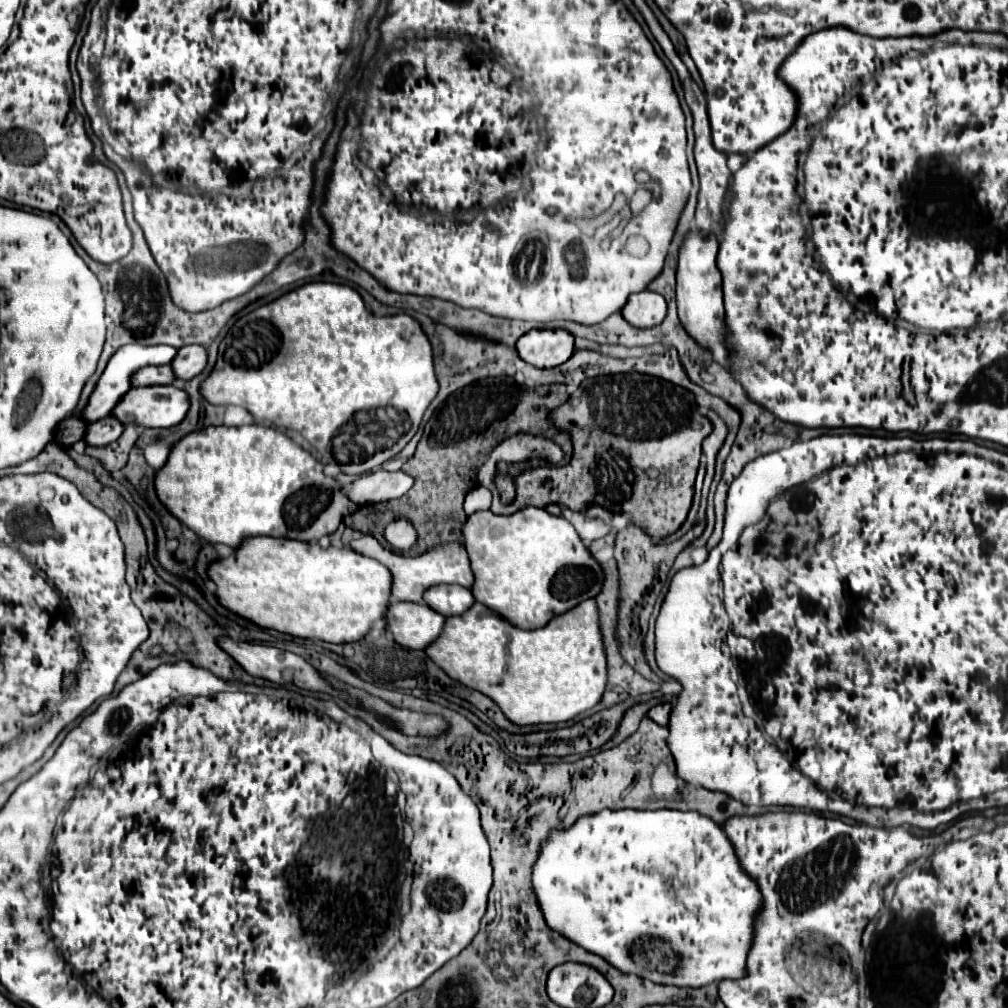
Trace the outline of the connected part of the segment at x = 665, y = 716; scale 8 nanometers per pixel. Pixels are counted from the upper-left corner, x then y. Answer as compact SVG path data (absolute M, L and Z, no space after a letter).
M664 702L664 704L656 704L654 708L648 710L648 718L654 720L656 724L660 724L660 726L668 726L670 710L672 710L672 706L670 706L668 702Z

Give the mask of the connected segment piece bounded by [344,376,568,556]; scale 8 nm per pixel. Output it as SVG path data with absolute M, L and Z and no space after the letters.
M504 376L482 378L456 390L426 422L414 456L402 466L402 470L414 478L410 492L398 500L360 506L354 514L344 518L344 524L360 530L362 534L374 536L380 544L384 544L384 548L388 548L388 542L382 534L386 524L394 518L410 518L418 530L418 542L412 548L412 556L420 556L430 548L448 542L464 544L462 526L468 516L462 504L464 496L478 484L478 468L486 462L488 454L502 438L510 438L514 434L530 434L558 442L558 434L554 434L548 414L566 400L566 388L560 384L520 388L520 384Z

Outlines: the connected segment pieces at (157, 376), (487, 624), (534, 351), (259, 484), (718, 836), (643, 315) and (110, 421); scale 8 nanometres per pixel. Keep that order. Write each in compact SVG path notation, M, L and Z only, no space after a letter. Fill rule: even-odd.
M170 364L146 366L146 368L140 368L138 372L132 374L134 388L138 388L138 386L164 386L170 382L174 382L174 374L172 374Z
M594 600L554 616L538 630L520 630L476 602L468 612L448 616L440 636L424 652L452 680L492 698L518 726L572 720L596 706L606 688L606 656Z
M530 330L516 342L518 356L536 368L556 368L574 352L574 336L566 330Z
M258 424L240 428L208 426L186 434L174 444L166 466L156 472L154 488L168 512L194 530L198 538L230 548L238 548L248 536L318 542L322 536L332 534L348 512L356 510L356 504L338 490L338 484L322 474L322 464L308 450L294 444L286 434Z
M604 810L592 816L582 816L572 828L566 832L552 832L552 836L546 840L546 844L540 850L538 862L534 866L534 890L540 900L540 908L544 912L546 922L550 928L560 932L562 936L568 936L572 942L580 944L582 948L588 948L590 952L604 956L612 966L616 966L622 972L634 972L638 976L648 976L648 980L658 984L674 984L674 986L708 986L710 982L720 982L724 978L740 978L746 974L746 956L752 942L752 916L760 908L760 890L756 888L756 882L738 868L738 860L734 856L734 850L722 832L718 824L708 820L706 816L700 816L698 812L678 812L678 810ZM642 936L654 936L670 944L672 952L680 956L678 966L672 972L656 972L646 966L638 966L630 956L630 946L642 938Z
M650 290L632 294L622 310L622 316L636 328L654 328L666 316L666 300Z
M108 416L104 420L98 420L98 422L92 422L86 426L84 442L88 446L108 446L120 438L122 430L124 430L124 426L116 418Z

